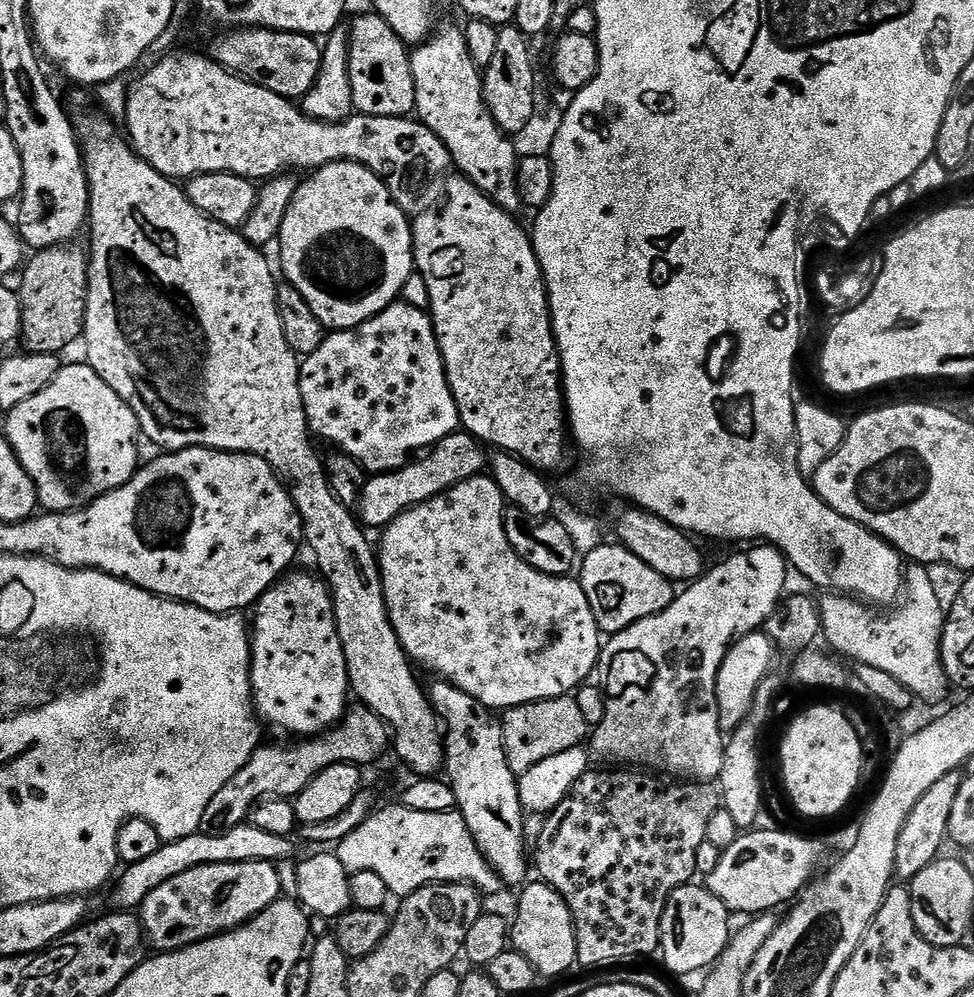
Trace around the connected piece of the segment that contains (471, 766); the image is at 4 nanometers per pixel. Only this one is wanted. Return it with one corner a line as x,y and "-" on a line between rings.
436,682
430,688
432,707
442,721
444,733
444,763
446,765
446,779
451,784
460,816
466,822
478,850
490,862
490,866
500,875
505,885
523,885
529,879
530,856
524,853
526,841
526,813
518,798
518,776
513,772
508,761
508,751
504,745
504,726
499,719
482,702
470,698
461,688
447,682

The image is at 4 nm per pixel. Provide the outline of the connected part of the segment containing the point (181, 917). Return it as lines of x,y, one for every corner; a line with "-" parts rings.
271,860
194,866
194,870
186,870
186,874
178,874
178,878
162,882
162,886
158,886
158,890
154,890
148,895
146,902
140,904
138,915
140,925
144,928
147,947
153,953
177,952
191,944
209,940
211,936
220,936
224,932
241,928
247,920
253,920
255,916
262,914
262,910
281,899
281,896
280,875

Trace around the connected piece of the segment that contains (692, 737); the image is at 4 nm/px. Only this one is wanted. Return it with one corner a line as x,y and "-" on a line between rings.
749,548
749,552
736,552
729,560
713,568
711,565
700,579
691,581
685,587
688,589
673,599
669,608
615,633
609,639
612,641
603,645
599,667
608,671
608,688
604,717
590,736
590,748
595,755
597,752
604,760
617,760
620,766
643,766
692,782
712,782
719,777
726,736
718,722
718,670
728,649
741,636
763,629
772,611
785,599
784,587
790,573
790,565
779,548

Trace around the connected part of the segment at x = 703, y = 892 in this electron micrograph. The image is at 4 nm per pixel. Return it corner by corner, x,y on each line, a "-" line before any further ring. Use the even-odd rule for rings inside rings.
684,884
667,902
660,927
661,957
674,974
692,974
709,969
725,950
731,939
732,914
725,904
705,885

